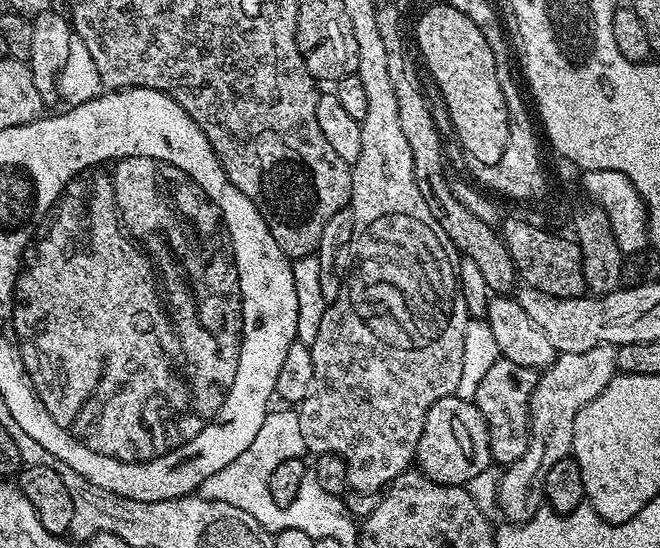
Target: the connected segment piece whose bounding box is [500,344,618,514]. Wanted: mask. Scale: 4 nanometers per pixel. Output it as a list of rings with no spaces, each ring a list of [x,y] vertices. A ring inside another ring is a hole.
[[[610,344],[594,346],[594,350],[582,350],[582,354],[562,352],[557,355],[555,362],[549,368],[539,373],[536,389],[530,402],[530,431],[528,434],[528,449],[518,462],[507,465],[504,477],[500,480],[500,504],[504,508],[525,508],[525,513],[531,514],[541,507],[542,489],[546,469],[554,466],[560,459],[570,456],[572,439],[574,438],[574,418],[586,402],[598,398],[608,383],[618,375],[616,371],[616,348]]]

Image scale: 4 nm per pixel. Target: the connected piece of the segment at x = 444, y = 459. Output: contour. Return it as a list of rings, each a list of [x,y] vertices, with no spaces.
[[[455,394],[442,398],[430,406],[426,422],[416,446],[415,459],[425,476],[440,484],[467,485],[467,480],[480,476],[493,463],[488,437],[488,423],[475,403]]]

